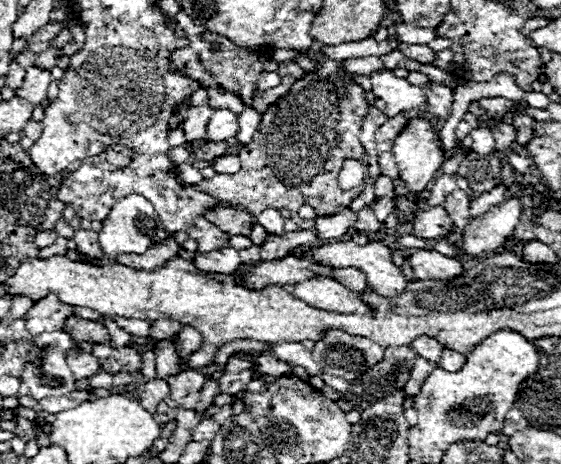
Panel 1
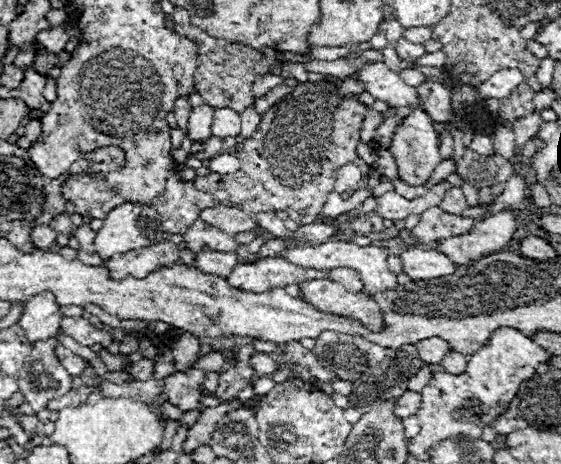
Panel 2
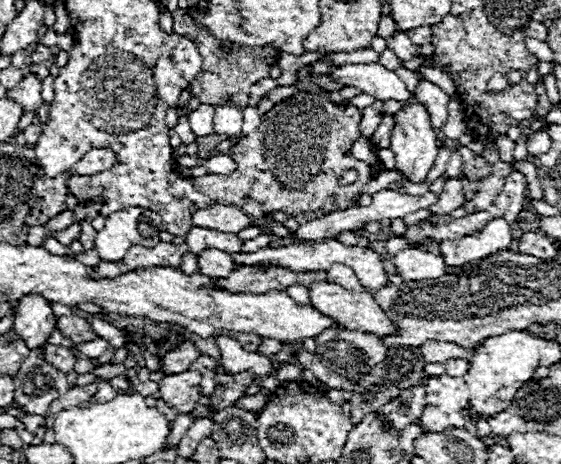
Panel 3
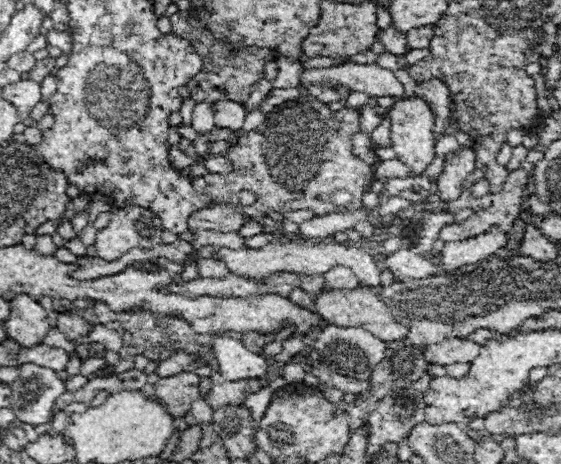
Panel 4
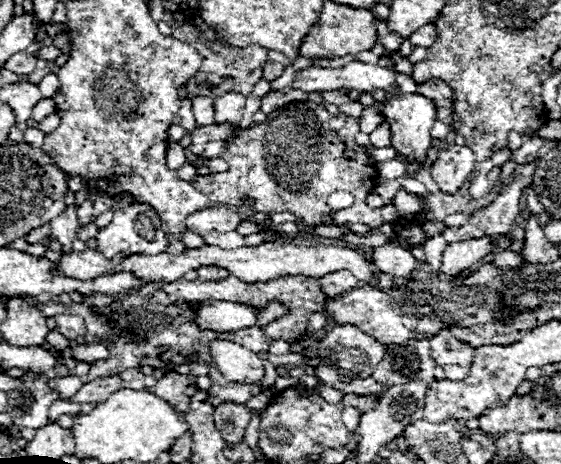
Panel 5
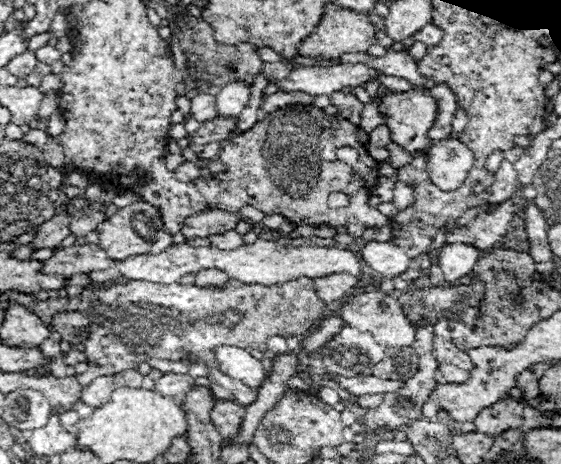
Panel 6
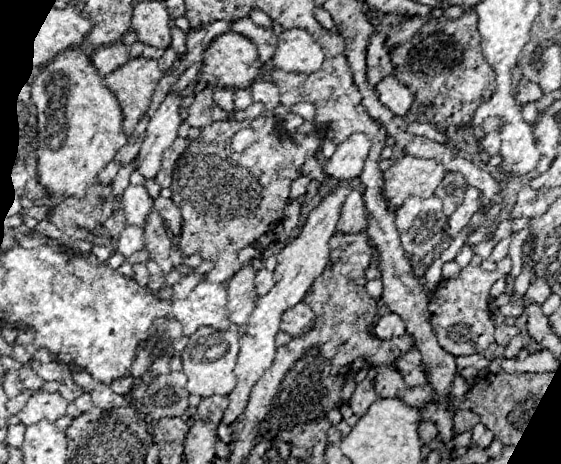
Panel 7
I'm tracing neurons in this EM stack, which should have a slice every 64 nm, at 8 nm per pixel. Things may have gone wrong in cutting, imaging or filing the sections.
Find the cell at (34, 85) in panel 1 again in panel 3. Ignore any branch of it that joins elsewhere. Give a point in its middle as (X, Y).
(28, 94)

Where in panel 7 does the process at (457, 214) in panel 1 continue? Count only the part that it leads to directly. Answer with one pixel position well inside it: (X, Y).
(299, 52)

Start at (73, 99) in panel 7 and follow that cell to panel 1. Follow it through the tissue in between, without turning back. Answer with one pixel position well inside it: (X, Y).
(273, 5)

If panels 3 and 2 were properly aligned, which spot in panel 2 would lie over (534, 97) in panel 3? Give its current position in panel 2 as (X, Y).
(534, 97)

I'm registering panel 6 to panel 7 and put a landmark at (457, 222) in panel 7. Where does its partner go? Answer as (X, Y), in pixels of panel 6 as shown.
(373, 383)

